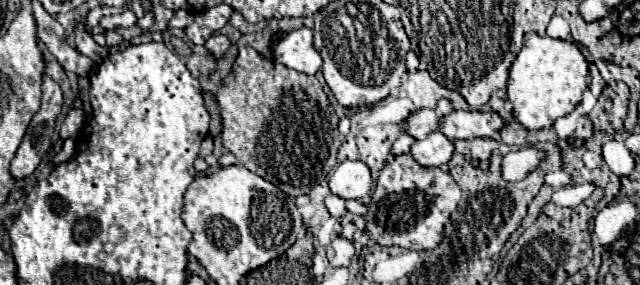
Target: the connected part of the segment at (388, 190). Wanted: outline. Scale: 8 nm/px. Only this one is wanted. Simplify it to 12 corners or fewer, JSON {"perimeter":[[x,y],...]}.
{"perimeter":[[410,154],[366,204],[380,246],[432,250],[460,200],[454,178]]}

